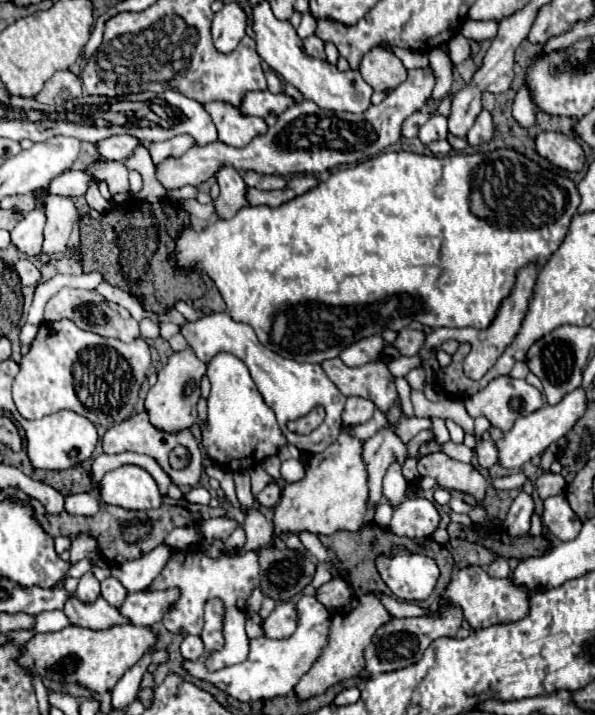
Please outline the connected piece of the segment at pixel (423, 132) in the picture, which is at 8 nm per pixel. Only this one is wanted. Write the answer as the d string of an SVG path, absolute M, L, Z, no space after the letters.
M433 117L429 119L421 129L419 129L419 139L423 145L429 145L431 141L437 141L437 139L445 139L447 137L447 119L445 117Z

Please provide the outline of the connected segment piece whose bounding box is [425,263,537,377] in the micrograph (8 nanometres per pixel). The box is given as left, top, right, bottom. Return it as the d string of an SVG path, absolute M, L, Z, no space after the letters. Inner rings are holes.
M529 263L521 271L517 271L517 279L515 279L513 291L501 301L499 311L497 311L493 323L487 329L475 329L475 327L465 327L465 329L439 327L439 329L435 329L427 337L425 347L439 349L441 343L445 343L449 339L457 339L459 343L463 343L463 341L471 343L471 353L465 357L465 375L467 377L483 377L489 371L489 367L493 367L493 363L499 359L501 351L505 351L505 347L513 341L513 335L517 335L517 331L521 327L521 319L525 317L525 311L527 311L527 305L529 305L529 295L533 293L535 279L537 279L537 263Z

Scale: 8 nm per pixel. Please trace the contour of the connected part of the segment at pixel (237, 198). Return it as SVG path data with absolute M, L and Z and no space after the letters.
M221 165L221 171L217 171L215 177L221 187L219 199L213 201L219 217L227 219L227 217L235 215L241 207L249 205L249 203L245 203L245 187L247 185L231 165Z

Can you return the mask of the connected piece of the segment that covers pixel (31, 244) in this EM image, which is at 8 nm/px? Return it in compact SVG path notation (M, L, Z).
M35 207L33 213L27 213L25 219L15 225L15 229L11 231L11 243L27 257L39 255L43 243L43 225L45 215L39 207Z

